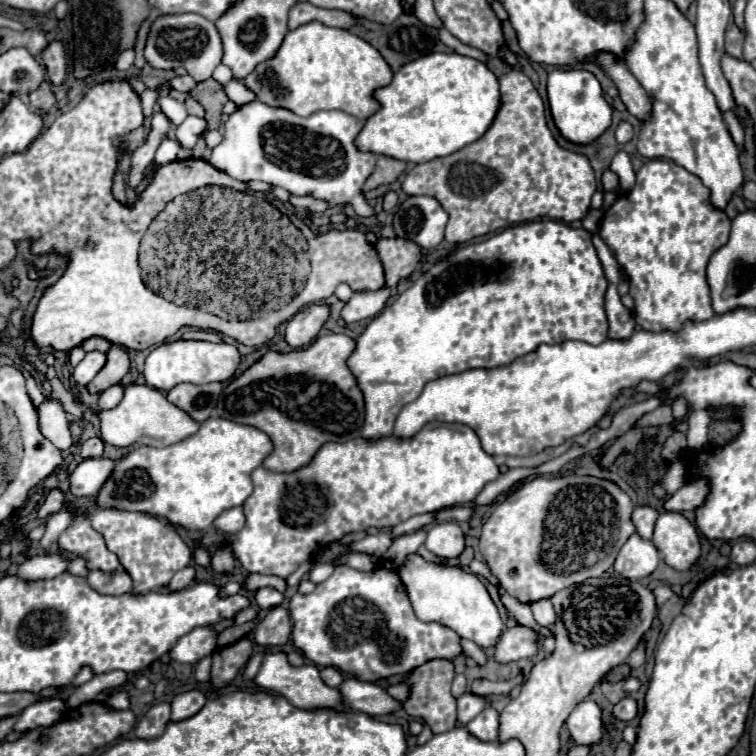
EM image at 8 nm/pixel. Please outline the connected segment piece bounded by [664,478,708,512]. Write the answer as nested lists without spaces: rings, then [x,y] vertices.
[[[704,478],[700,482],[688,482],[684,484],[674,496],[670,496],[664,506],[666,510],[684,512],[684,510],[696,510],[700,502],[704,502],[704,494],[708,494],[708,486],[704,486]]]

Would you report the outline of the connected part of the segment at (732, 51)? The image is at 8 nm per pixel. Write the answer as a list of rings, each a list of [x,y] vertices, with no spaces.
[[[736,24],[728,26],[728,30],[726,30],[726,54],[732,58],[740,58],[742,44],[744,44],[744,36],[742,36],[740,28]]]

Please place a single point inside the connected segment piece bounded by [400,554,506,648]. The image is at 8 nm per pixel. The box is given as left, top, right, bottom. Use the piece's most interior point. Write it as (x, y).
(447, 594)

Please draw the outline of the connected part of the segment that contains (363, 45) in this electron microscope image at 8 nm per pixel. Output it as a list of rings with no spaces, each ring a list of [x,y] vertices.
[[[320,22],[290,30],[276,58],[272,58],[272,62],[262,62],[244,78],[244,84],[256,92],[258,100],[270,106],[284,106],[296,114],[342,110],[360,120],[366,120],[380,110],[374,92],[390,82],[392,70],[376,48],[348,30],[330,28]]]

